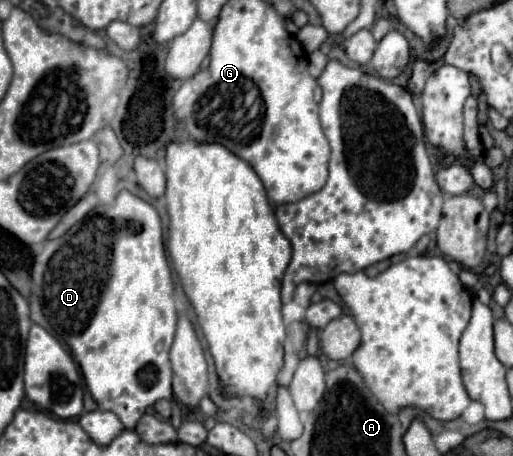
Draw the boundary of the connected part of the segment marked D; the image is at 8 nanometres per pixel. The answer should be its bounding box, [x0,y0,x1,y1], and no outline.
[33,190,177,430]

